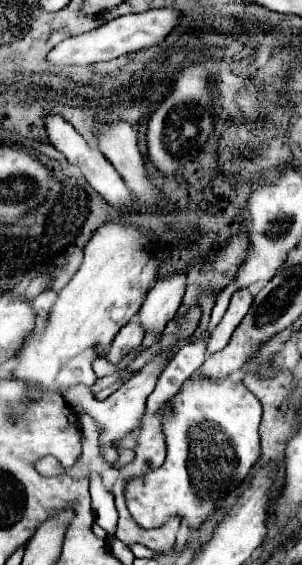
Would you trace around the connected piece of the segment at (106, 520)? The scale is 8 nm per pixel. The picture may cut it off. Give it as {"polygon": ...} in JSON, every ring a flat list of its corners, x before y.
{"polygon":[[94,473,90,477,90,493,92,493,92,509,96,513,96,523,108,533,108,539,112,541,116,535,116,523,118,523,118,511,114,505,114,497,106,491,102,477]]}

